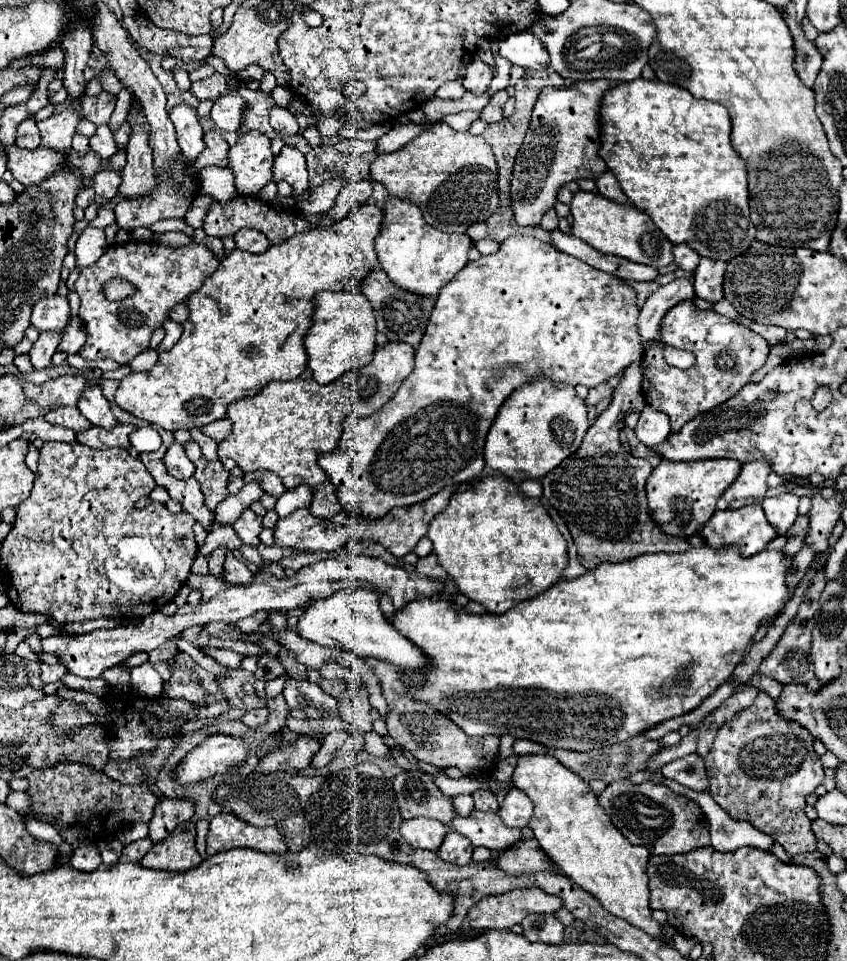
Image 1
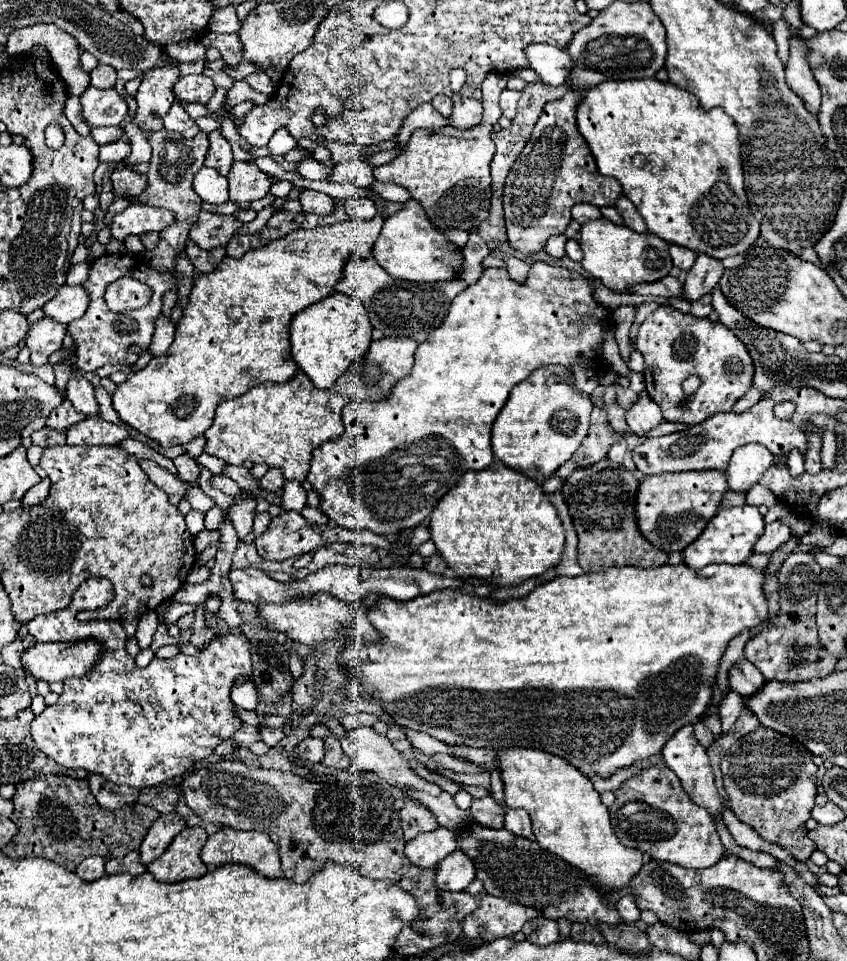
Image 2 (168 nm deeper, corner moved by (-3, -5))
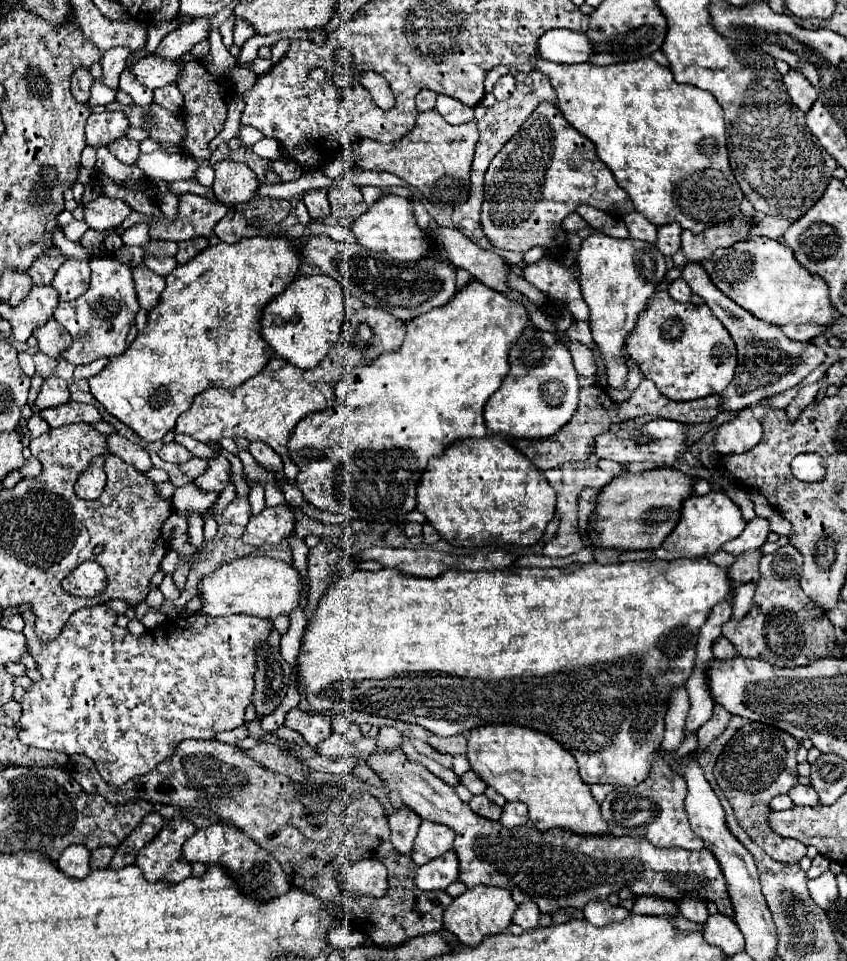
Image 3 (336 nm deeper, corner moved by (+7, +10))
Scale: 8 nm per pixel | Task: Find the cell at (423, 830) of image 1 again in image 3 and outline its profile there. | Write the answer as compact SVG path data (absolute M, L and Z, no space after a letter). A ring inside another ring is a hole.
M422 821L418 837L414 841L412 859L420 867L420 865L440 857L442 853L450 851L452 843L454 843L454 831L450 827L432 823L432 821Z

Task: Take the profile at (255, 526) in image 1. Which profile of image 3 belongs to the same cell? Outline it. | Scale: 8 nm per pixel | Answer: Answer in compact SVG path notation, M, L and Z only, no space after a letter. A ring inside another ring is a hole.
M222 455L208 459L208 469L194 479L194 485L202 491L222 491L230 477L230 461Z

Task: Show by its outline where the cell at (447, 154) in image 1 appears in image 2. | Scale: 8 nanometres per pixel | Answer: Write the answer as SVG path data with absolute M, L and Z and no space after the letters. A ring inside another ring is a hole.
M492 72L482 82L482 124L476 128L434 128L434 130L416 130L398 158L388 164L382 164L374 170L374 178L380 182L400 184L416 198L434 226L440 230L460 228L474 232L480 222L490 214L490 162L494 156L494 142L490 138L492 124L502 116L499 106L500 92L506 88L508 76ZM486 111L486 113L485 113Z

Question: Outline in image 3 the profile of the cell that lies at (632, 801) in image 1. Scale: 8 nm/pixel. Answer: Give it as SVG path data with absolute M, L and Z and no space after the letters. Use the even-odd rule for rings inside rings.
M658 751L654 755L650 777L634 789L616 787L604 799L600 809L612 835L646 837L656 847L682 847L690 851L700 851L702 839L690 829L684 799L686 799L686 781L682 781L678 773L670 773L670 767L662 761L662 751Z

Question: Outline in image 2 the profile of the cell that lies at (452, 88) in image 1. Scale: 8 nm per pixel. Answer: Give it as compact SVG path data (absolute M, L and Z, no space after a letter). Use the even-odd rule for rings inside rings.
M444 94L434 96L430 104L432 104L442 116L450 116L450 114L452 114L452 100L450 100L448 96L444 96Z

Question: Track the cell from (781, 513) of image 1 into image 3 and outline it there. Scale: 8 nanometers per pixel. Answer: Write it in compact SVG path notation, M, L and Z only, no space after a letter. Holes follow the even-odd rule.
M756 517L756 519L748 521L746 529L744 529L736 539L732 539L732 541L726 543L726 545L722 545L722 551L732 553L732 555L740 555L740 553L744 553L744 551L758 549L758 547L766 541L768 533L770 533L768 521Z

